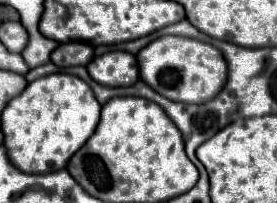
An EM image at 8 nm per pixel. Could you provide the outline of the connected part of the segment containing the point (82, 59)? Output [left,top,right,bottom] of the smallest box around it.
[51,42,95,68]

